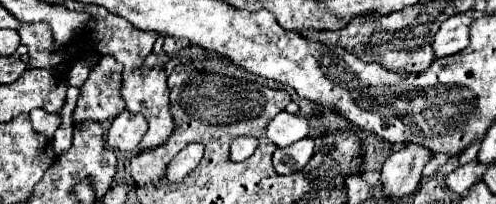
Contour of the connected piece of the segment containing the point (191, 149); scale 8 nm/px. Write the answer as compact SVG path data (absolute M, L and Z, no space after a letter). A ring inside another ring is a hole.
M191 143L187 145L167 167L167 181L181 181L187 173L191 173L195 169L195 165L199 165L203 157L203 145L199 143Z

